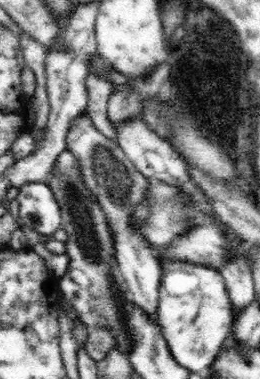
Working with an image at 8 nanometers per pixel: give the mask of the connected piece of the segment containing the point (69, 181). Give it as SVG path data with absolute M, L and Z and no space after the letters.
M70 149L57 157L57 165L48 186L61 207L62 228L67 233L65 253L71 259L65 275L58 279L63 296L70 301L84 326L84 353L96 362L107 358L111 350L119 350L126 357L134 349L133 333L129 331L129 313L122 303L124 282L114 254L114 234L105 209L98 196L82 179L82 164Z

